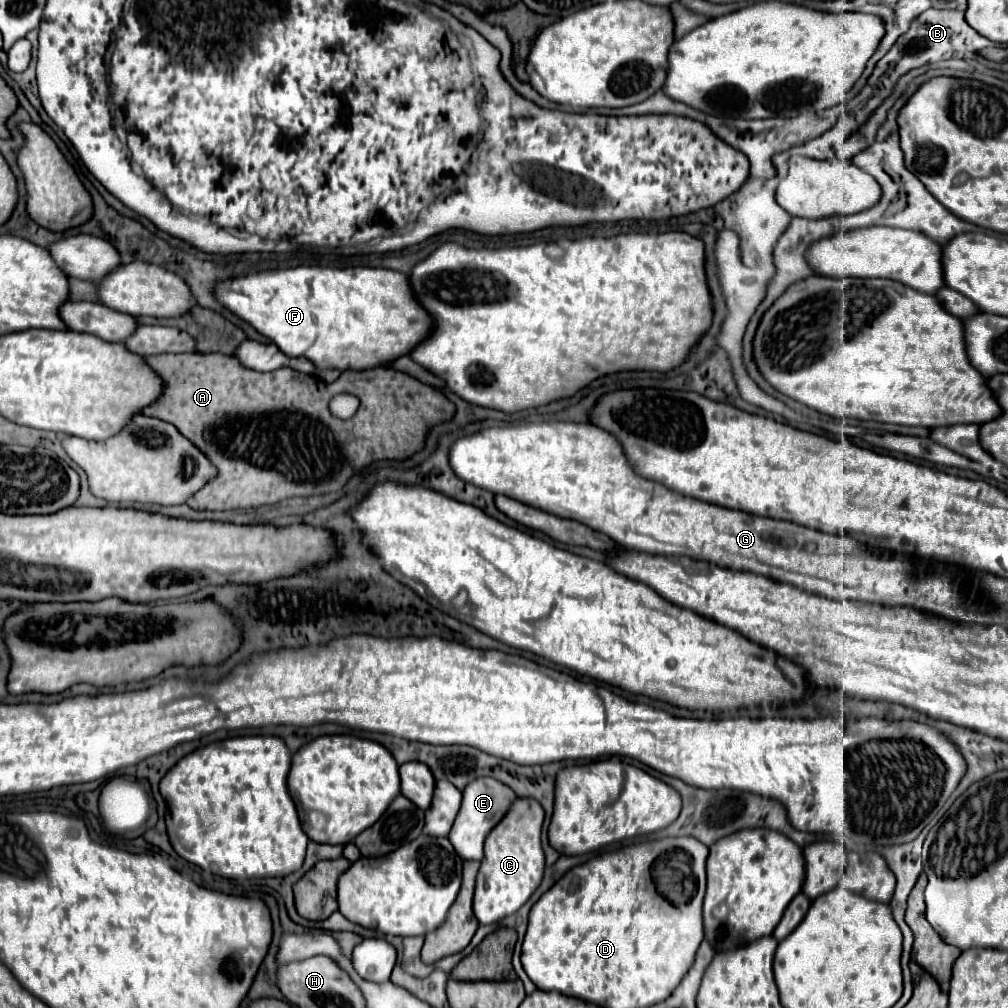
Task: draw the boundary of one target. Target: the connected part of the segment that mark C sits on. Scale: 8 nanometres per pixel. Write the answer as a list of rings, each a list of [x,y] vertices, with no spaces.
[[[517,799],[503,821],[487,835],[485,857],[473,897],[473,913],[481,925],[491,925],[513,915],[539,887],[545,871],[545,855],[541,849],[543,815],[545,813],[535,799]]]

